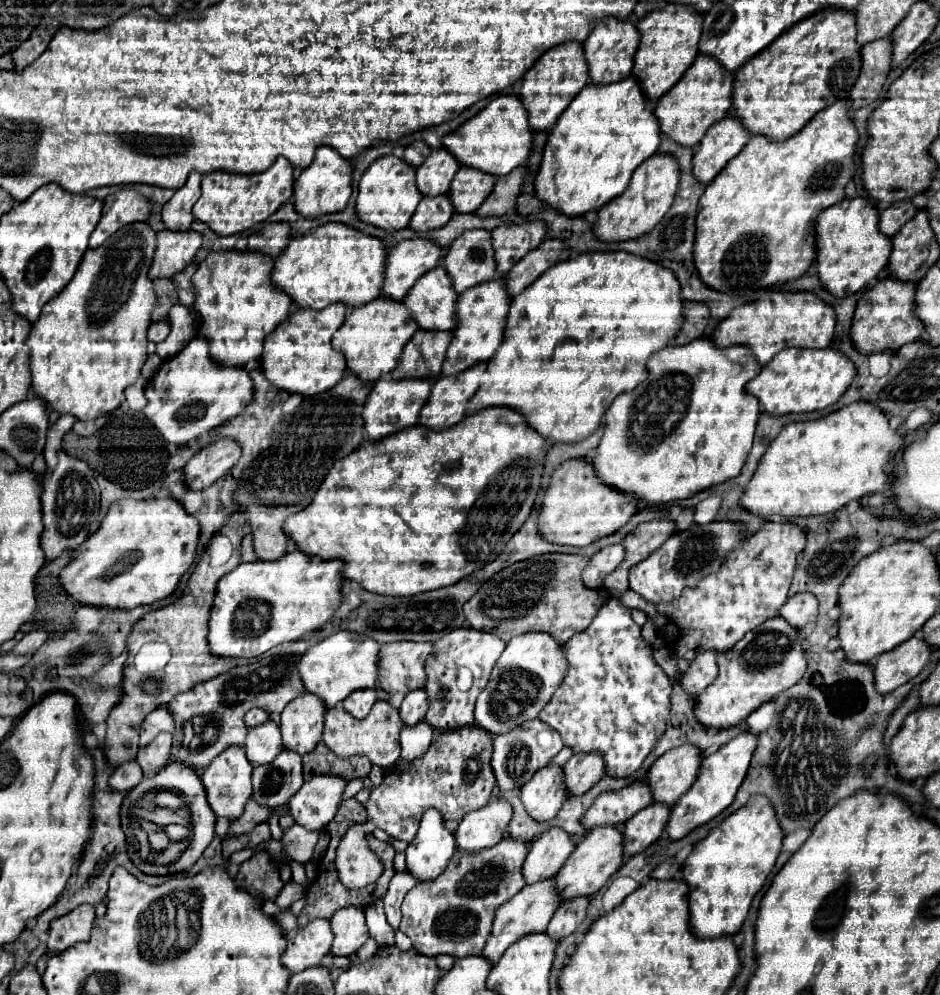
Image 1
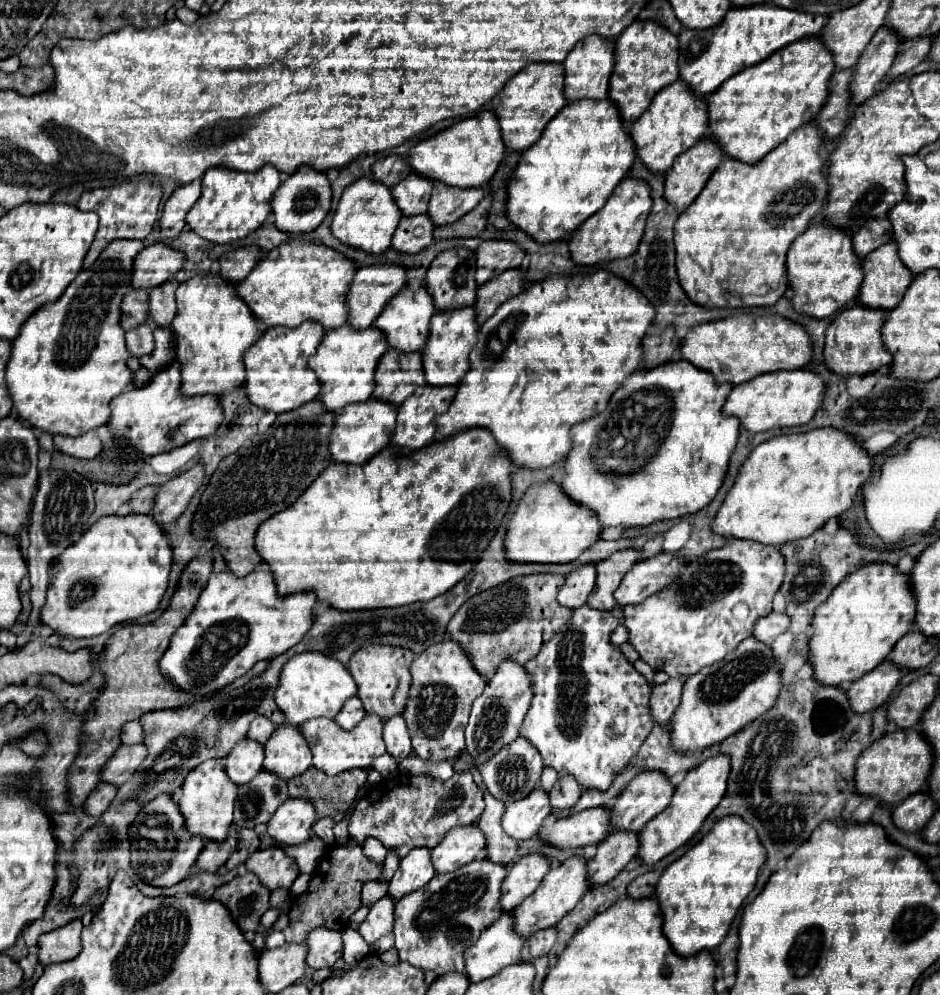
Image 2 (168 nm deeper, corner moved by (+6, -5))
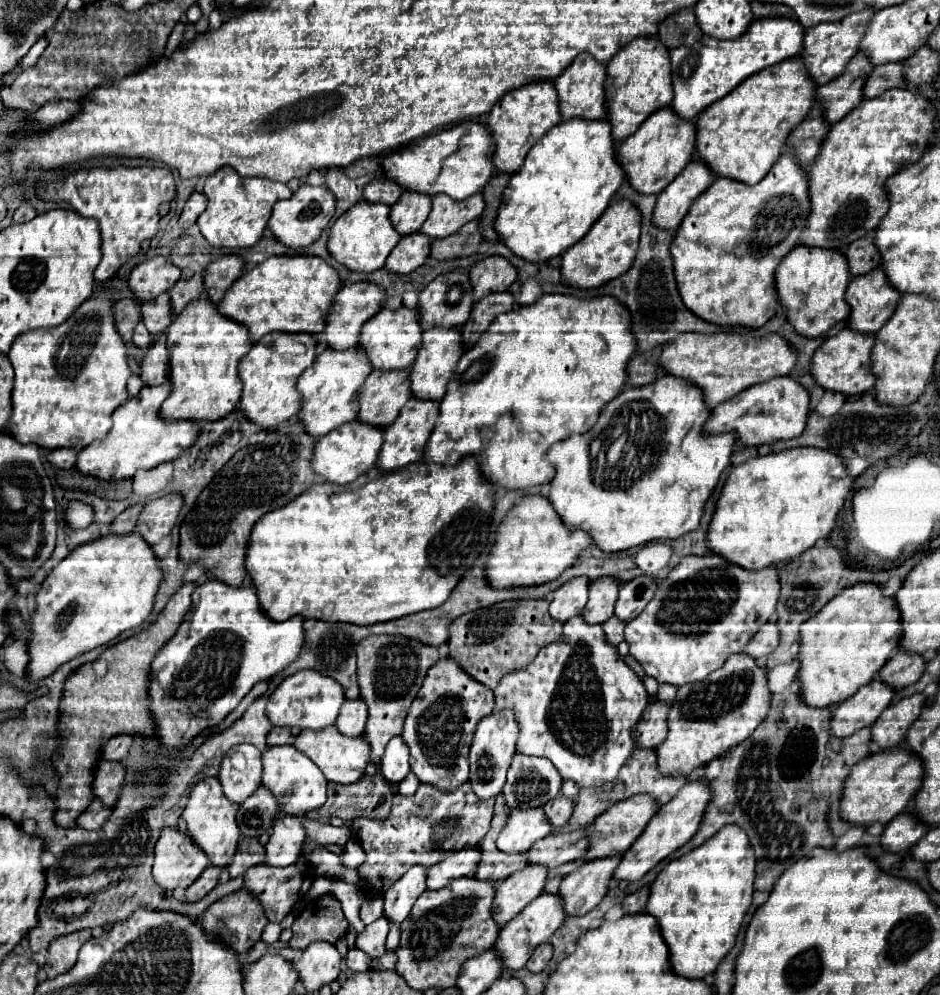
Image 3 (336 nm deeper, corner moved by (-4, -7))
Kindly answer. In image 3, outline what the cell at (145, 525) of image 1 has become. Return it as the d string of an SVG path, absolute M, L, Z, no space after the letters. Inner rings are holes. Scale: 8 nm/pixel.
M136 533L128 535L104 535L94 541L88 541L70 551L70 555L60 561L50 575L44 579L38 595L36 595L36 613L32 617L32 641L28 643L30 663L28 673L32 681L38 681L50 673L54 673L62 663L92 651L94 647L110 643L126 629L140 627L148 615L152 613L158 587L162 583L164 571L160 567L160 559L154 555L152 547L140 539Z

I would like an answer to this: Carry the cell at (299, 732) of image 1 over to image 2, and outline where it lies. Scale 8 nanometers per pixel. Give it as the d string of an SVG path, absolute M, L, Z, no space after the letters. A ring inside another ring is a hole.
M280 725L272 733L272 737L264 743L264 763L262 769L290 781L308 771L312 763L310 747L302 741L302 733L298 727Z

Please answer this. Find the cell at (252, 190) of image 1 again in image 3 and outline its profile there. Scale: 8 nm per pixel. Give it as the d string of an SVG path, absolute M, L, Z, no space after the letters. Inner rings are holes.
M222 167L214 175L206 179L204 195L208 197L206 211L198 217L200 233L206 237L206 241L212 247L252 247L260 237L262 231L268 225L268 219L272 215L272 207L280 199L288 199L292 195L292 189L286 183L272 181L272 179L244 179L236 175L236 169Z

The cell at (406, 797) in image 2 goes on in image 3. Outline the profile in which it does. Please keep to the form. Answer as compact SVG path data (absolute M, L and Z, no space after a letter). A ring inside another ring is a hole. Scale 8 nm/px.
M420 783L418 791L410 797L396 793L392 801L392 811L384 821L366 819L366 817L352 821L352 831L356 833L356 839L360 841L360 845L368 855L364 865L358 867L358 875L368 879L370 893L384 893L388 887L392 887L392 883L396 883L396 879L400 879L400 875L404 875L404 871L408 871L408 867L412 865L432 867L434 863L440 863L444 859L446 851L464 849L466 845L476 847L490 829L492 809L494 809L494 799L480 801L478 795L474 795L474 791L470 789L456 789L454 793L446 793L446 791L436 791L436 787L428 787L428 783Z

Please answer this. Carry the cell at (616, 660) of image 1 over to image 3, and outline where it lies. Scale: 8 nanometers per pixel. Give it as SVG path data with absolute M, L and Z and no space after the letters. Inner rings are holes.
M582 615L572 617L570 621L566 621L560 641L554 641L554 643L550 643L548 647L540 649L540 653L536 655L536 659L534 659L530 665L526 665L526 667L520 669L520 671L508 673L508 675L500 681L500 685L494 689L494 697L496 697L496 707L494 707L496 711L510 707L510 709L514 709L514 713L516 713L516 719L518 719L518 723L520 723L518 751L524 753L524 755L540 755L540 757L550 759L550 761L554 763L554 767L560 771L562 779L570 779L570 781L578 783L580 787L600 787L600 785L616 779L620 767L628 761L628 755L632 755L632 751L636 749L636 741L632 739L632 727L636 727L636 723L640 721L640 713L644 711L644 707L646 707L648 701L650 701L650 695L646 693L642 679L624 663L624 659L620 657L616 645L612 645L612 643L606 639L602 625L598 625L598 623L596 623L596 625L584 623L584 617L582 617Z

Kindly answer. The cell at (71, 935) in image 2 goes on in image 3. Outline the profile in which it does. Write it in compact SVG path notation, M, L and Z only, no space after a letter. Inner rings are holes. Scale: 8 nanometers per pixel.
M82 929L76 931L72 935L64 935L58 937L50 943L48 947L48 959L44 965L44 971L48 975L48 979L54 979L66 971L70 971L78 959L78 951L80 947L90 939L90 929Z

